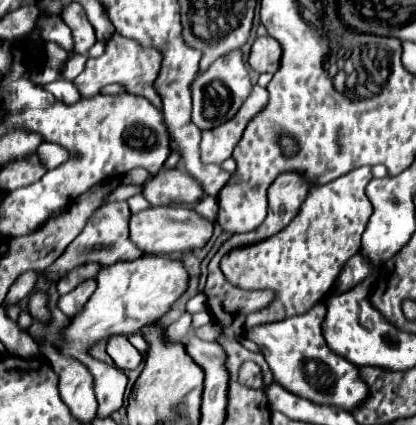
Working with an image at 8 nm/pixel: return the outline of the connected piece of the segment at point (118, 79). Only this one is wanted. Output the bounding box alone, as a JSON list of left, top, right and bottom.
[73,34,161,108]

